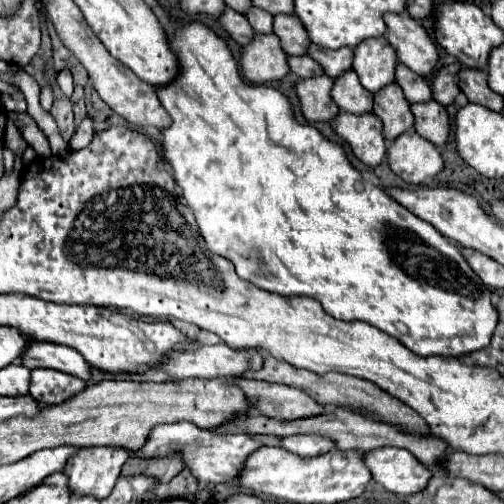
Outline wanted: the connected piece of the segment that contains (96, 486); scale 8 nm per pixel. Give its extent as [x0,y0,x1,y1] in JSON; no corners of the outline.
[63,448,129,500]

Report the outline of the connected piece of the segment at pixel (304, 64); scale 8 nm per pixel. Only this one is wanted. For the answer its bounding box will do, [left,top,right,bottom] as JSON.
[289,56,325,78]

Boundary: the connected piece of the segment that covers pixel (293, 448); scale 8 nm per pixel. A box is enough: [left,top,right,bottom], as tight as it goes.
[281,434,333,458]

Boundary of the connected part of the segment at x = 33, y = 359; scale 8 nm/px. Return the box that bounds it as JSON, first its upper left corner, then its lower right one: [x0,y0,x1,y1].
[19,340,91,380]

